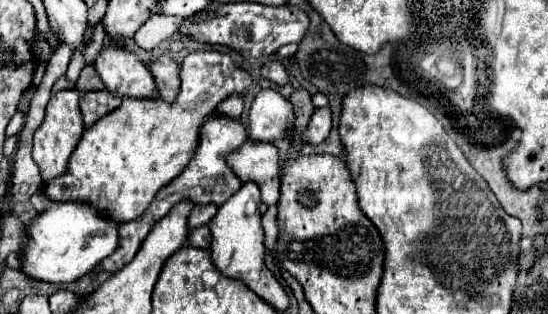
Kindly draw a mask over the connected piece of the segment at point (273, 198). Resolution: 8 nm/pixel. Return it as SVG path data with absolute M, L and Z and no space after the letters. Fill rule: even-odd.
M246 141L240 151L228 157L232 169L238 169L242 183L252 179L260 181L262 203L274 205L280 199L280 155L278 147L270 145L254 145Z

